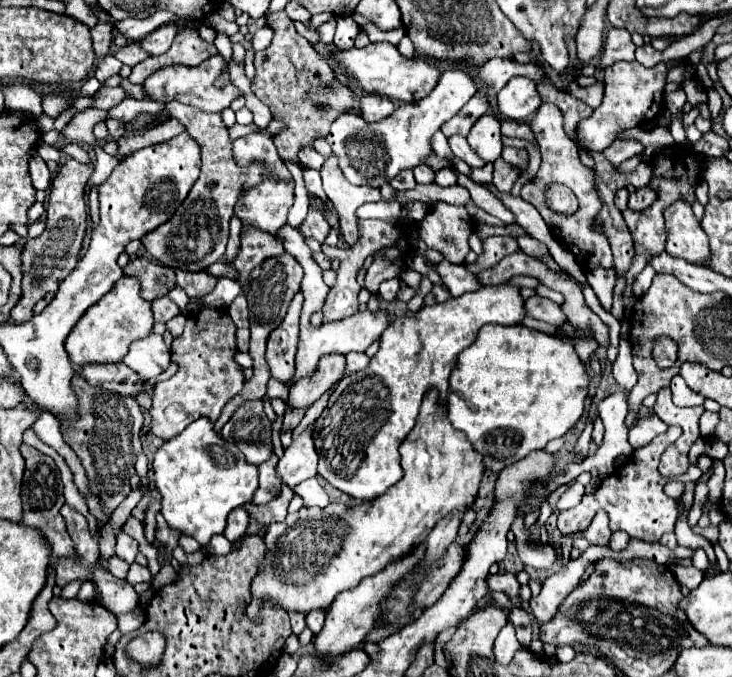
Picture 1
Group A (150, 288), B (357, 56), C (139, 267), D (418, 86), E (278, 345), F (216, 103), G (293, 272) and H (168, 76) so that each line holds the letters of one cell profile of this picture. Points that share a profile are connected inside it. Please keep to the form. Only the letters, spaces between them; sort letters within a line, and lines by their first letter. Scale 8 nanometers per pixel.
A C
B D
E
F H
G

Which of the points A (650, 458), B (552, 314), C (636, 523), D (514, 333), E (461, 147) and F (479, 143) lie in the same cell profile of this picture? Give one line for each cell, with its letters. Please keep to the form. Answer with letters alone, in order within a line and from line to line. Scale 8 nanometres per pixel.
A C
B
D
E
F

